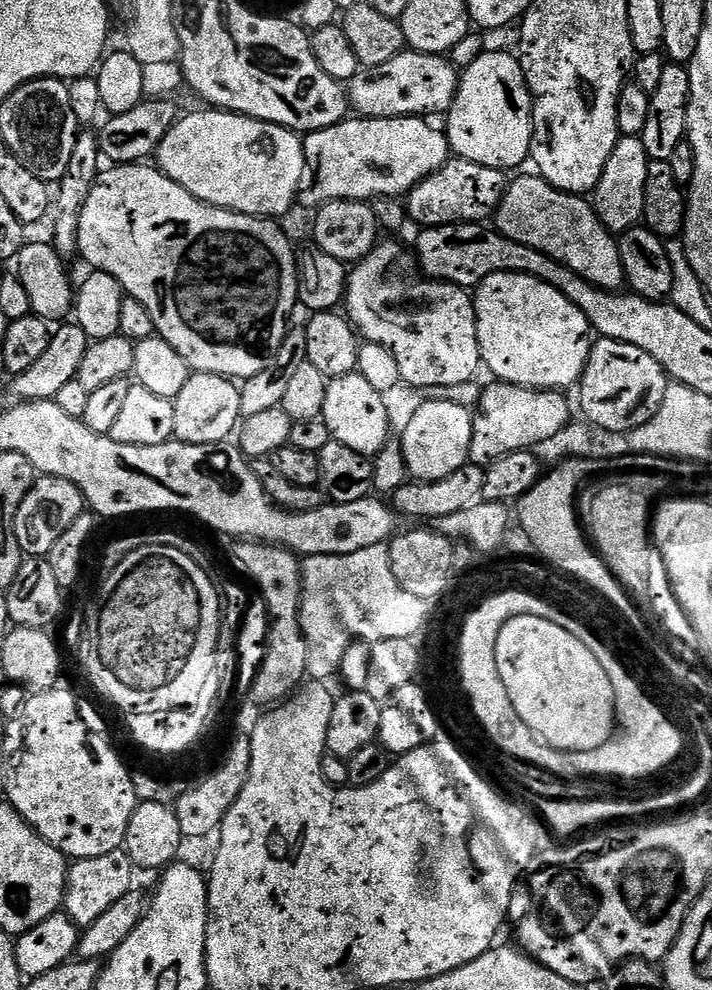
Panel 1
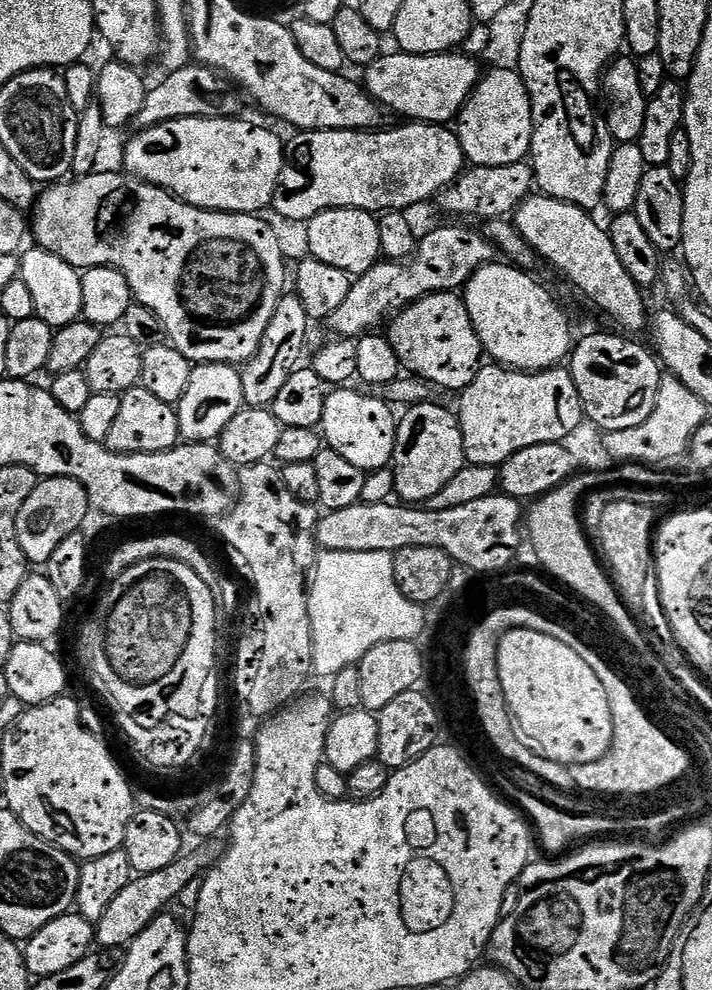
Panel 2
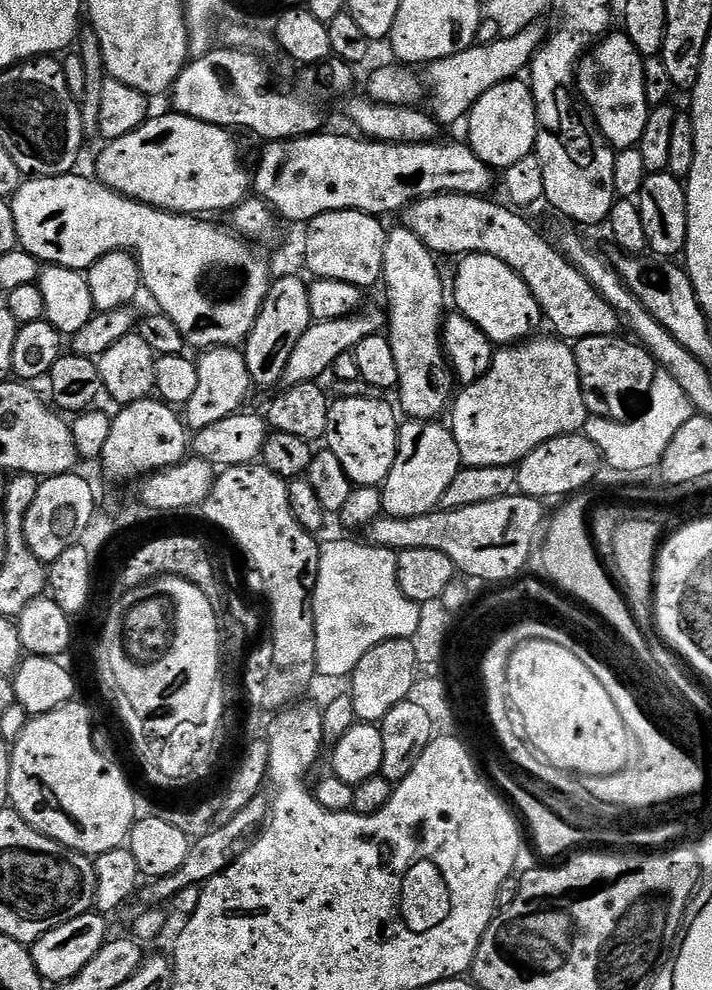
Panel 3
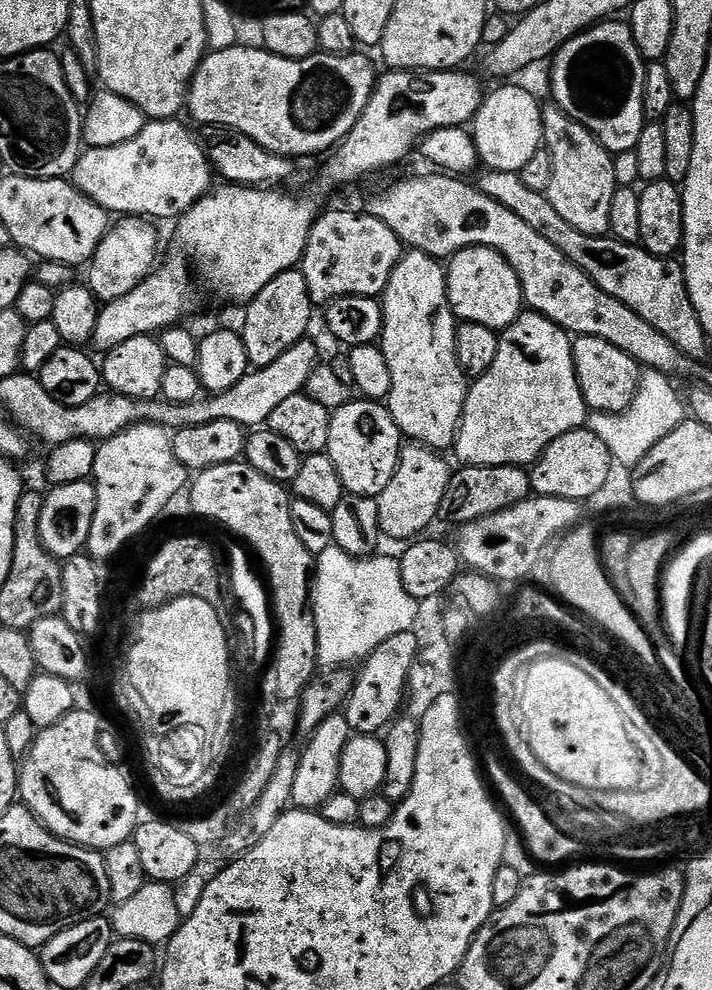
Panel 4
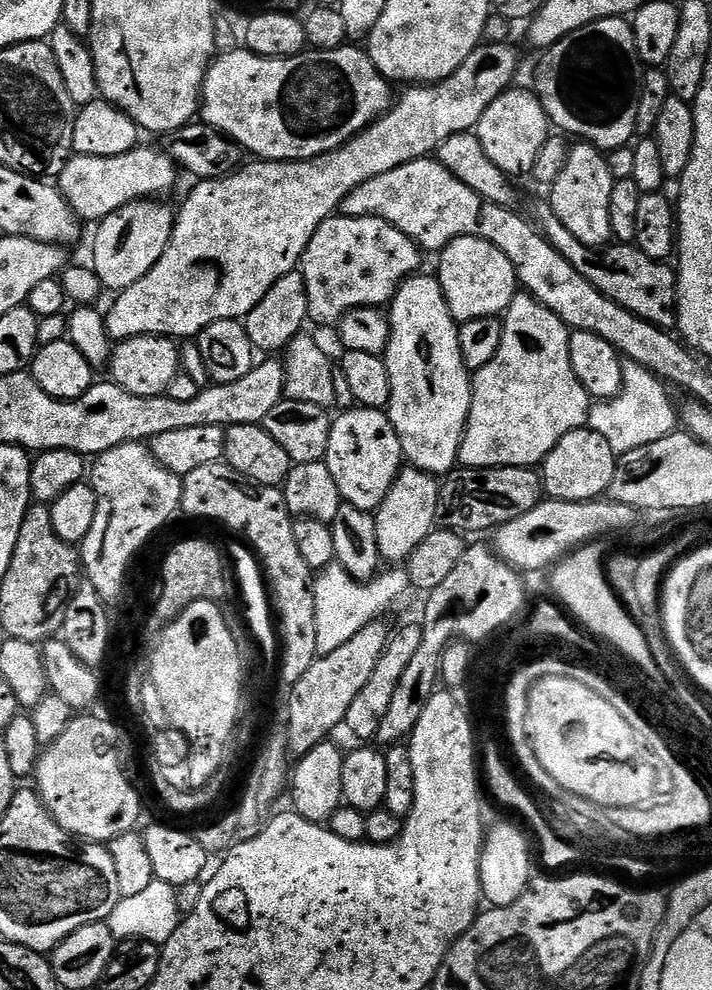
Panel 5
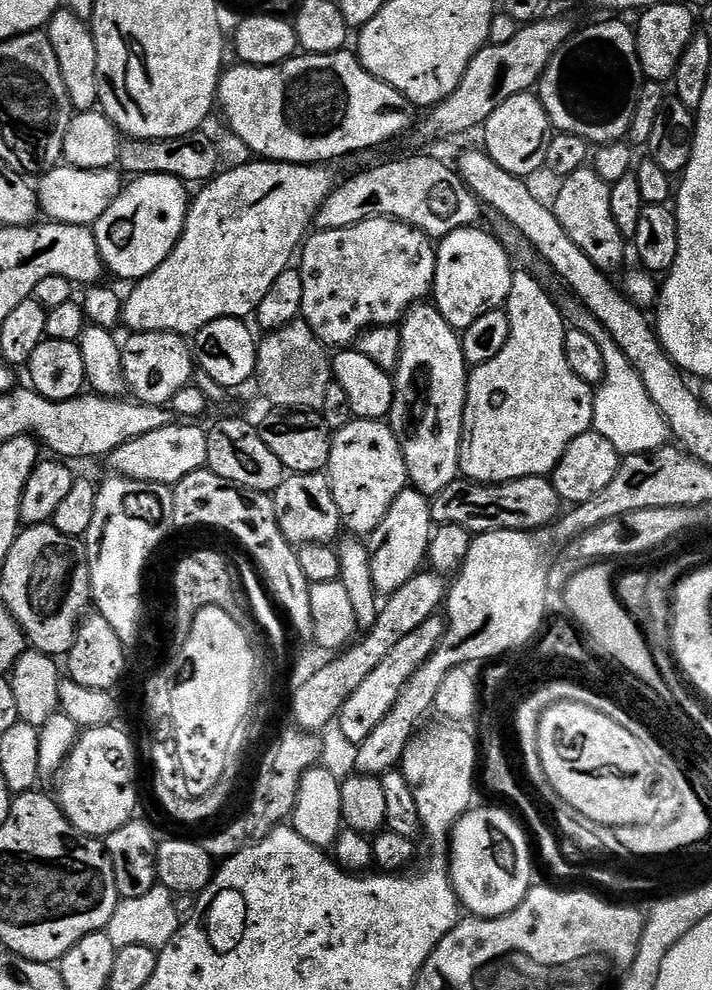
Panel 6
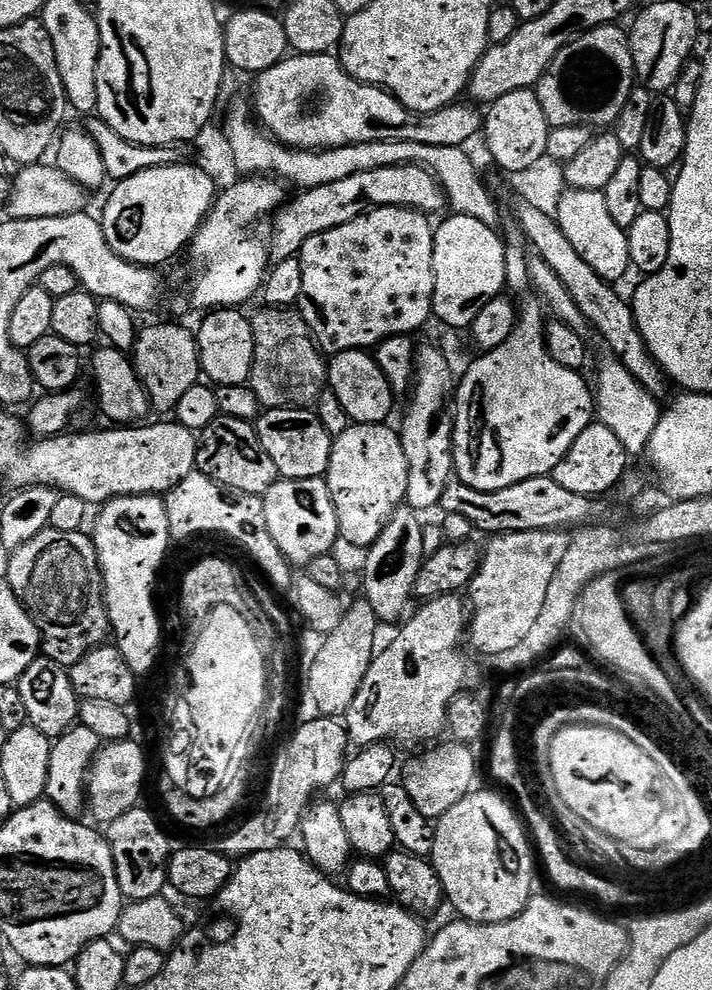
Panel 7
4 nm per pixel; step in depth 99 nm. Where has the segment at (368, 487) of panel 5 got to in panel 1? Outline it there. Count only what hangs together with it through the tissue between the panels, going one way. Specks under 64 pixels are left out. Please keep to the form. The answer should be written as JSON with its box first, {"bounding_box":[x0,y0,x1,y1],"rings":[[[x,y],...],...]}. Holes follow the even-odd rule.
{"bounding_box":[322,371,392,458],"rings":[[[357,371],[329,380],[322,418],[326,426],[330,426],[332,439],[342,442],[342,446],[350,446],[350,450],[358,450],[358,454],[375,458],[390,443],[388,431],[392,428],[392,420],[384,400],[387,400],[385,393],[374,390]]]}

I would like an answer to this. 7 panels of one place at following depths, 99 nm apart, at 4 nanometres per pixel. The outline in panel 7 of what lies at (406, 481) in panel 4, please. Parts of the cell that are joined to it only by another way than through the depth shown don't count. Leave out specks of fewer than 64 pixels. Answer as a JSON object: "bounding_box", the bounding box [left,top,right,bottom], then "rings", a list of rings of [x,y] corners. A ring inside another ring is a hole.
{"bounding_box":[362,508,426,621],"rings":[[[397,508],[390,522],[386,522],[382,534],[378,534],[371,548],[367,549],[365,556],[368,557],[364,560],[364,572],[362,571],[362,596],[370,602],[370,606],[374,606],[377,621],[399,621],[409,611],[408,599],[413,599],[418,570],[426,559],[424,528],[420,525],[420,520],[421,517],[411,508]]]}

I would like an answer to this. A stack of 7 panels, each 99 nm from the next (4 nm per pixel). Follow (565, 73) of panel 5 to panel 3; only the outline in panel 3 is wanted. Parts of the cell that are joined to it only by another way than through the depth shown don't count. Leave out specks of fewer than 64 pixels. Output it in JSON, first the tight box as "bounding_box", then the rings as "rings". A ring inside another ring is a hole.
{"bounding_box":[574,30,650,149],"rings":[[[616,30],[593,44],[578,65],[578,75],[574,80],[575,91],[613,149],[637,147],[642,138],[642,130],[646,130],[650,109],[646,102],[644,61],[645,57],[640,55],[634,42],[630,42],[623,31]]]}

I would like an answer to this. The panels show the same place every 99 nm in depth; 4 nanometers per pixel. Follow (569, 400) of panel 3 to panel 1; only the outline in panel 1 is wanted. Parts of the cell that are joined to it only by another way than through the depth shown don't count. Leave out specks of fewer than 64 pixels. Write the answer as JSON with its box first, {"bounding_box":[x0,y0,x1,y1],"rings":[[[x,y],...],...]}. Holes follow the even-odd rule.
{"bounding_box":[471,382,573,466],"rings":[[[492,382],[481,394],[472,418],[471,463],[481,466],[511,452],[531,449],[544,439],[554,438],[573,419],[572,408],[563,391],[523,388],[517,384]]]}

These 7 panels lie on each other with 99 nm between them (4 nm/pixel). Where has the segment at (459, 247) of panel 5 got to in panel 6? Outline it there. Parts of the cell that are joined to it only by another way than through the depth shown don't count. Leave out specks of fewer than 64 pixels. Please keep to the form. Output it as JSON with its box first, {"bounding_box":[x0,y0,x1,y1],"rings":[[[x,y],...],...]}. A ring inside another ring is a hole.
{"bounding_box":[430,226,513,330],"rings":[[[480,226],[459,228],[435,245],[436,273],[430,296],[442,318],[455,330],[474,326],[482,314],[497,311],[510,294],[513,261],[495,235],[482,229]]]}

